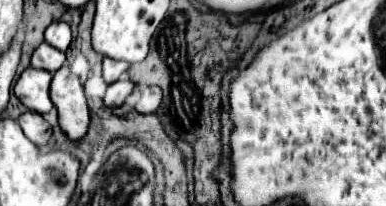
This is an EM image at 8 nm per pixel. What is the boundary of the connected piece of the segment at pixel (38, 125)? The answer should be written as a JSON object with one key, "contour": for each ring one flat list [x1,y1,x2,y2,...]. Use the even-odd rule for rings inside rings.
{"contour":[[27,111,17,119,19,127,23,129,25,137,33,141,37,147,45,147,51,139,51,125,35,111]]}

